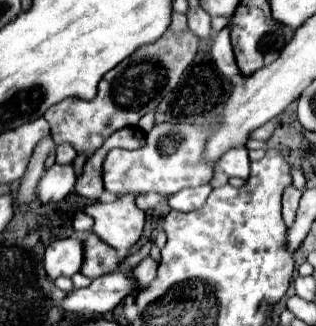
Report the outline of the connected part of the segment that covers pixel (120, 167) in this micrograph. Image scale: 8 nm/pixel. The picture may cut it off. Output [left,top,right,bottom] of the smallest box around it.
[103,124,217,196]

